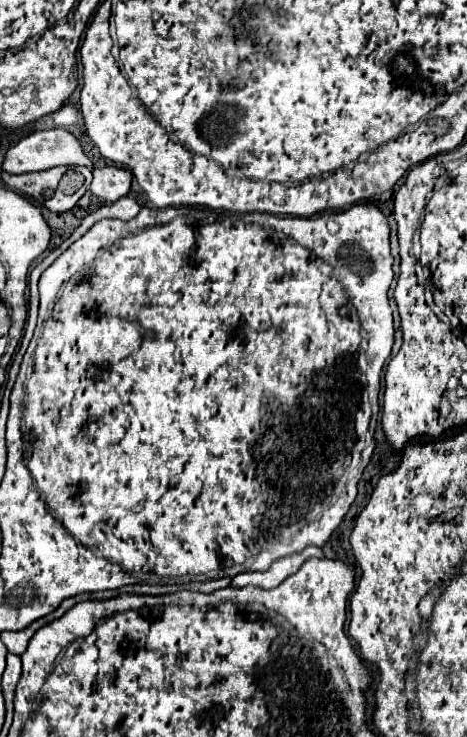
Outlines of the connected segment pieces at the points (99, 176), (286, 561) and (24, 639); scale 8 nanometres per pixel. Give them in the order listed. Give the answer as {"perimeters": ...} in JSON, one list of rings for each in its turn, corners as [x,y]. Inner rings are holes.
{"perimeters":[[[[95,167],[91,191],[103,201],[117,201],[131,189],[131,173],[123,167]]],[[[307,547],[303,549],[303,553],[295,553],[295,557],[283,557],[279,561],[275,561],[267,571],[263,573],[239,573],[231,585],[233,587],[247,587],[247,585],[255,585],[261,589],[273,589],[277,585],[281,585],[289,575],[297,573],[299,567],[311,559],[311,557],[323,557],[323,551],[319,547]]],[[[49,615],[43,617],[43,619],[39,619],[39,621],[35,621],[35,625],[29,625],[27,629],[21,629],[19,633],[1,633],[1,639],[5,641],[7,651],[13,653],[13,655],[21,655],[27,649],[29,639],[37,633],[37,629],[41,629],[47,623],[49,623]]]]}

